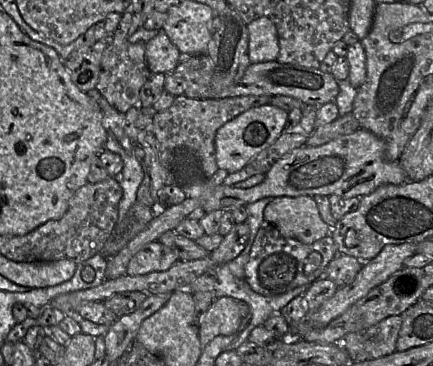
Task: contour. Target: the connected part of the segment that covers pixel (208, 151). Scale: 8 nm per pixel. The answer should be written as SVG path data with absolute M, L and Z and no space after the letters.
M179 95L169 108L155 111L152 119L159 157L161 163L174 176L176 184L173 185L181 186L191 178L210 178L215 174L219 170L215 156L217 130L251 108L270 104L271 97L246 95L221 99L193 99Z

